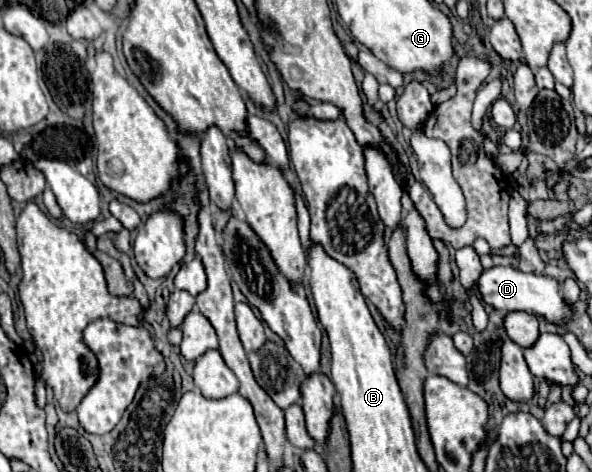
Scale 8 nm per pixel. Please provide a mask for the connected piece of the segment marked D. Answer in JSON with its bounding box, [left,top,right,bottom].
[476,266,570,324]

